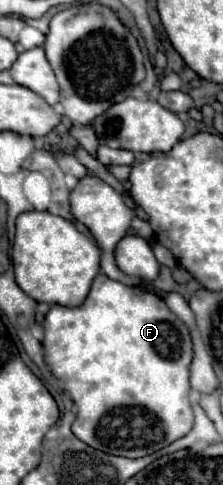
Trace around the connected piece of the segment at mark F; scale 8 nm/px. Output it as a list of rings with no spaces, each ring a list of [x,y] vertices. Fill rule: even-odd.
[[[104,273],[96,275],[86,301],[78,307],[52,305],[44,319],[44,361],[52,375],[64,383],[78,407],[72,433],[110,455],[146,457],[176,439],[184,437],[194,425],[194,413],[188,399],[192,337],[188,327],[168,309],[164,299],[144,287],[118,283]]]

